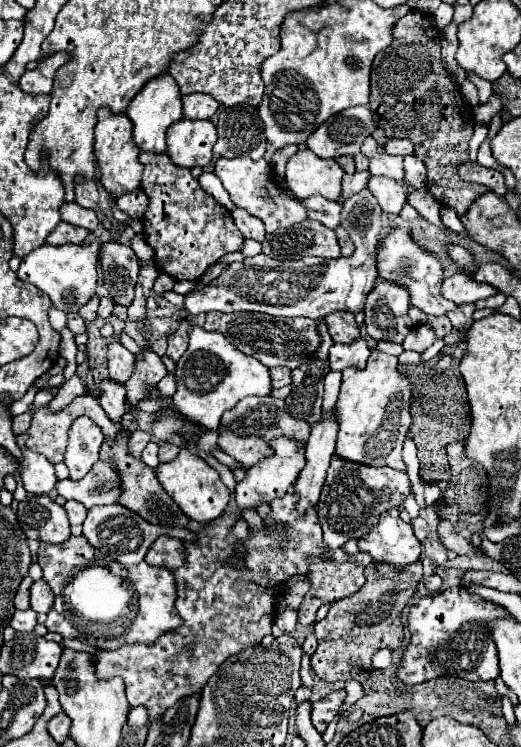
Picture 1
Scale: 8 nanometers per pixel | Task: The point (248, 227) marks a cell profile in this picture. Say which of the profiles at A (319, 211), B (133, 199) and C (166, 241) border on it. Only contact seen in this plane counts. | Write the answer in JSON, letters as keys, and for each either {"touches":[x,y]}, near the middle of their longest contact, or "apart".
{"A":"apart","B":"apart","C":{"touches":[236,225]}}

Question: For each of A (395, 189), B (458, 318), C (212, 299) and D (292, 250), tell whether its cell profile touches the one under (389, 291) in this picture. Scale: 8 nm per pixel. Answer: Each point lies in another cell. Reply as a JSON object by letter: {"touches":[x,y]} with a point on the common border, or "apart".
{"A":"apart","B":"apart","C":{"touches":[368,293]},"D":"apart"}

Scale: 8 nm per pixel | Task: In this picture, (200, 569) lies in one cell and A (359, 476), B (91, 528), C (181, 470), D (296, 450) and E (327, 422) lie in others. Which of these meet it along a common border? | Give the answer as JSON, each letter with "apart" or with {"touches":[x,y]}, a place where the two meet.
{"A":{"touches":[322,528]},"B":{"touches":[192,540]},"C":{"touches":[215,518]},"D":{"touches":[280,497]},"E":{"touches":[295,506]}}

